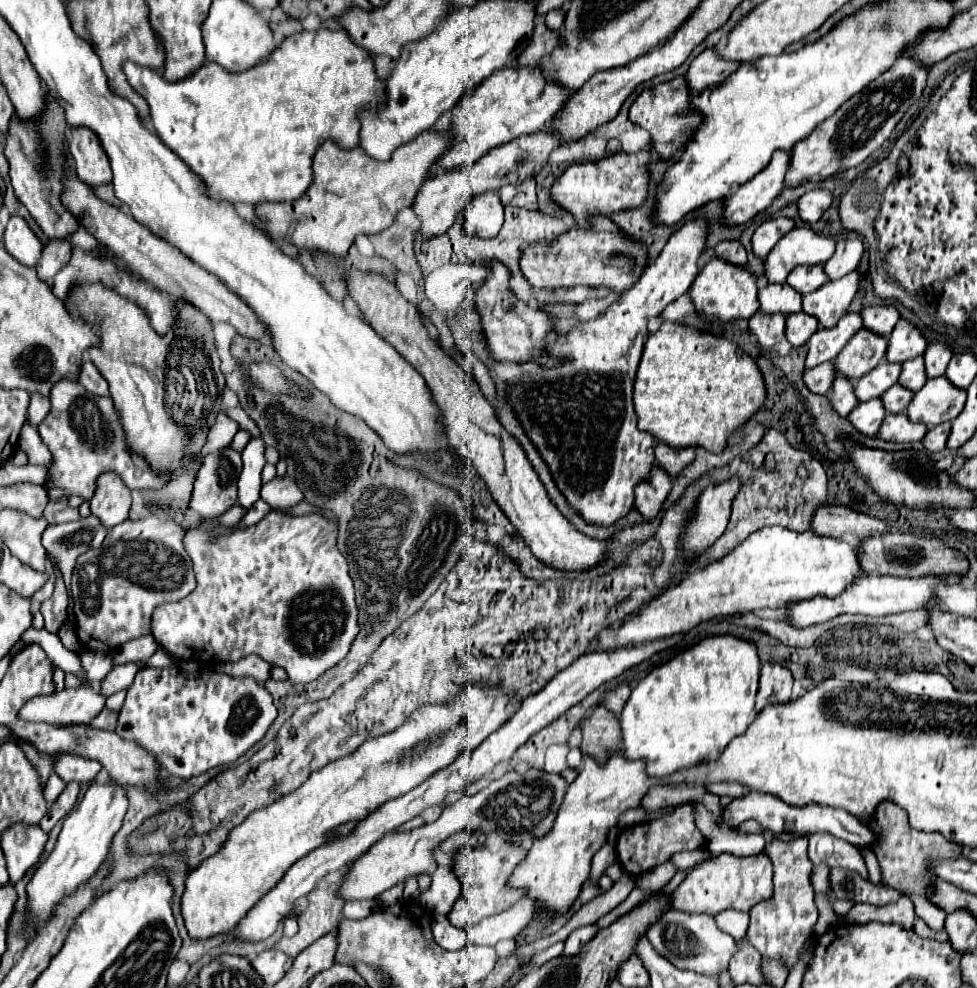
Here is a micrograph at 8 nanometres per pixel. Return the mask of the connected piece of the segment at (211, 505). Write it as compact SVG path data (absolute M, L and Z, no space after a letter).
M226 447L218 453L210 453L204 457L204 463L196 475L194 481L194 491L192 491L192 501L190 509L194 509L200 517L204 519L214 519L220 517L224 511L228 511L236 501L238 501L238 477L242 471L242 459L240 453L232 447Z

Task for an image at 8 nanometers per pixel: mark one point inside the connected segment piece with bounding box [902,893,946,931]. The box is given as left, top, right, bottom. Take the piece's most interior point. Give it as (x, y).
(935, 917)

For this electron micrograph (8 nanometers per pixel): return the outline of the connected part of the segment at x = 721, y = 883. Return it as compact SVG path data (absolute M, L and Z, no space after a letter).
M732 853L714 855L710 861L698 865L672 893L670 901L674 909L686 913L706 913L716 915L722 909L750 911L750 907L772 893L772 863L766 853L736 857Z

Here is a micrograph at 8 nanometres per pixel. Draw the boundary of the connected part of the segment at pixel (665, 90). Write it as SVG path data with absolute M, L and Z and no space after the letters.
M674 77L672 81L658 83L656 87L644 89L630 107L630 121L644 127L646 131L650 131L652 145L664 159L670 159L676 153L680 153L686 147L686 143L690 141L690 137L694 135L696 127L700 127L704 121L704 115L690 107L692 95L694 93L688 87L686 77Z

